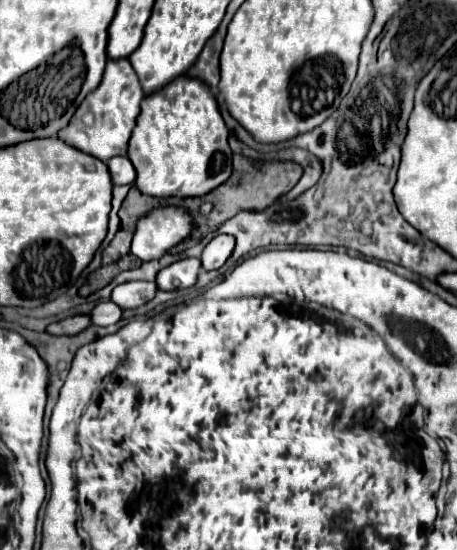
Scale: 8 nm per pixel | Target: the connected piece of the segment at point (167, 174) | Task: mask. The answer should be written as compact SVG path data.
M180 75L168 87L142 99L128 147L128 159L138 173L136 187L154 197L200 197L210 193L232 173L228 135L210 87L200 79Z

